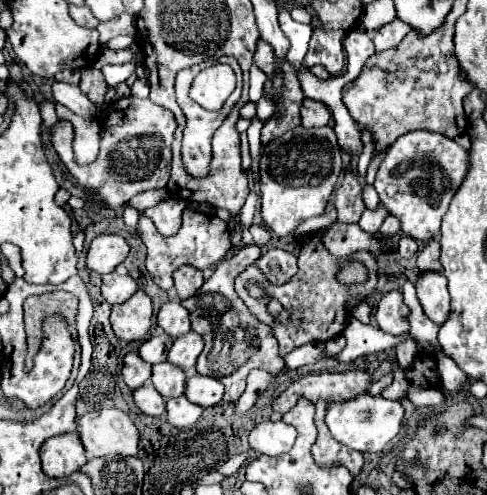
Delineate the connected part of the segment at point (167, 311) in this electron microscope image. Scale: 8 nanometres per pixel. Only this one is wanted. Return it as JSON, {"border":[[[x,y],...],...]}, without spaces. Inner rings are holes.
{"border":[[[171,300],[165,302],[157,314],[157,322],[159,326],[171,336],[177,338],[185,332],[191,330],[191,322],[189,322],[189,312],[181,306],[179,300]]]}

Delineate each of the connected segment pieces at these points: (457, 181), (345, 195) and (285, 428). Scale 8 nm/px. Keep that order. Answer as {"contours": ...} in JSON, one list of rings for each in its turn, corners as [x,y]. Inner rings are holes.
{"contours":[[[[427,130],[409,132],[389,146],[385,160],[377,170],[375,190],[387,210],[401,220],[401,230],[407,236],[417,242],[427,242],[439,234],[441,218],[469,170],[467,160],[467,150],[457,142]]],[[[347,168],[341,186],[333,192],[333,208],[337,210],[337,222],[357,222],[365,210],[361,198],[361,180]]],[[[267,420],[251,430],[249,446],[257,454],[279,456],[279,454],[285,454],[291,450],[295,436],[297,436],[297,430],[293,430],[293,426],[285,424],[283,420],[279,420],[279,422]]]]}

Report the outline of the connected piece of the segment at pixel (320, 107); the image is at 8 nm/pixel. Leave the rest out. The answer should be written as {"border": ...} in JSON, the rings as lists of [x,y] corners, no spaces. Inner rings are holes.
{"border":[[[305,98],[303,108],[301,108],[301,126],[303,128],[313,128],[313,126],[325,126],[331,118],[329,108],[319,102],[319,100],[311,100]]]}

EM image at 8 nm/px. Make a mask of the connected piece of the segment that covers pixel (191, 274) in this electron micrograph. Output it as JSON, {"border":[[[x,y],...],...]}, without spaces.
{"border":[[[181,266],[175,274],[173,274],[173,280],[175,280],[175,290],[177,290],[177,296],[181,300],[185,298],[191,298],[201,286],[203,286],[203,274],[201,270],[193,268],[193,266]]]}

